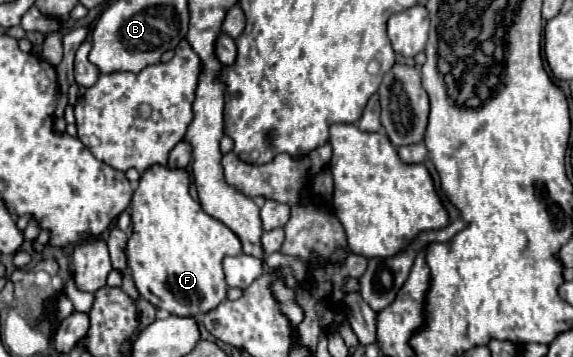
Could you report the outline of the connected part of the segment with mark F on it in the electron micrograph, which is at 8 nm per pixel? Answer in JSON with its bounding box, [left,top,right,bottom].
[126,165,240,315]

